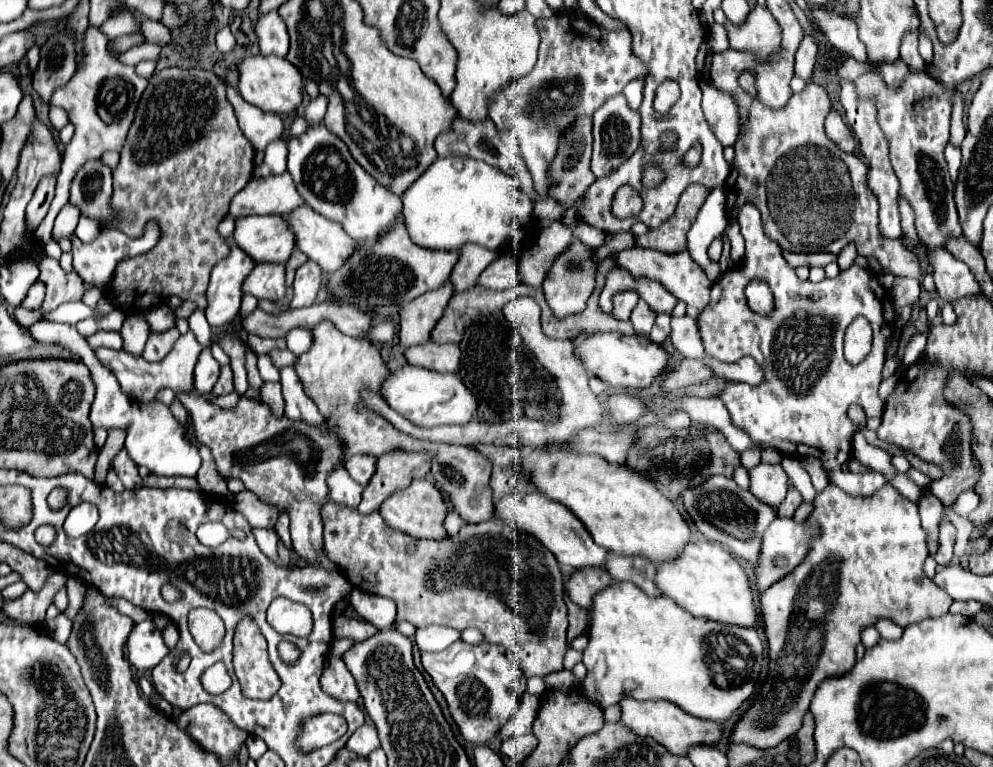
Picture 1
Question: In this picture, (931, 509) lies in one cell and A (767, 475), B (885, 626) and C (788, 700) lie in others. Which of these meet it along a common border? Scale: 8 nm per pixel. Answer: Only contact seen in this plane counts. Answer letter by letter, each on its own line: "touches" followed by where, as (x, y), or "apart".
A: apart
B: apart
C: touches (924, 529)

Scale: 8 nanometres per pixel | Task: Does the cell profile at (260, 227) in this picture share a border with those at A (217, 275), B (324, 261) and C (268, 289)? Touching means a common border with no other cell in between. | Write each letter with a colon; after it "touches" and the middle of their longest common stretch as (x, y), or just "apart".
A: touches (243, 250)
B: touches (293, 231)
C: touches (269, 262)

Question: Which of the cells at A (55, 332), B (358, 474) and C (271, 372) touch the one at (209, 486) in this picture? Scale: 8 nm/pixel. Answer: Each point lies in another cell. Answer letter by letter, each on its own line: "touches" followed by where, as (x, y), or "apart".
A: touches (200, 460)
B: apart
C: apart

